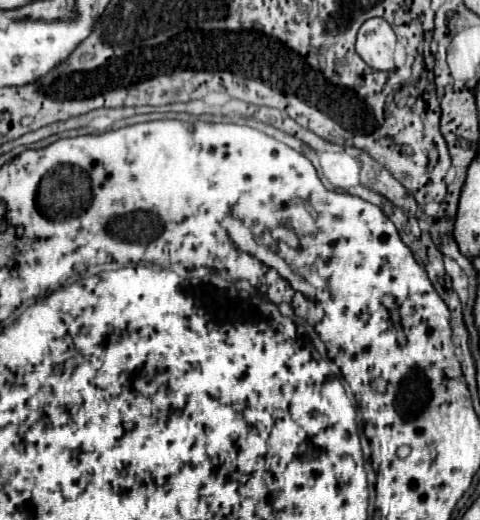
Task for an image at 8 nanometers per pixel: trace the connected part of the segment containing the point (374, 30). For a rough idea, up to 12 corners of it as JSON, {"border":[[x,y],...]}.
{"border":[[367,20],[357,54],[375,70],[395,70],[395,32]]}

